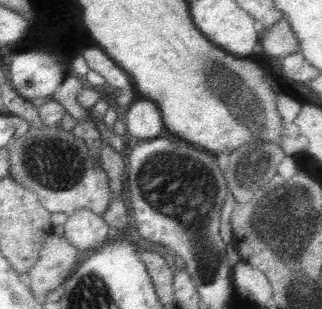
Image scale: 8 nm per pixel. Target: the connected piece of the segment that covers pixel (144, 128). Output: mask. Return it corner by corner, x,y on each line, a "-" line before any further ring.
136,97
128,105
126,113
120,115
120,119
126,123
126,131
138,139
152,139
164,131
162,113
158,105
150,99

